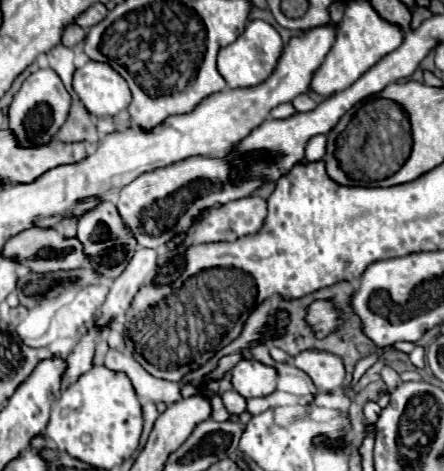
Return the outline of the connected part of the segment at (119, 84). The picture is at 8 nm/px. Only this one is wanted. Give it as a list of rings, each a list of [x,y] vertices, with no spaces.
[[[86,62],[76,70],[74,90],[94,116],[118,116],[132,102],[126,80],[106,62]]]

